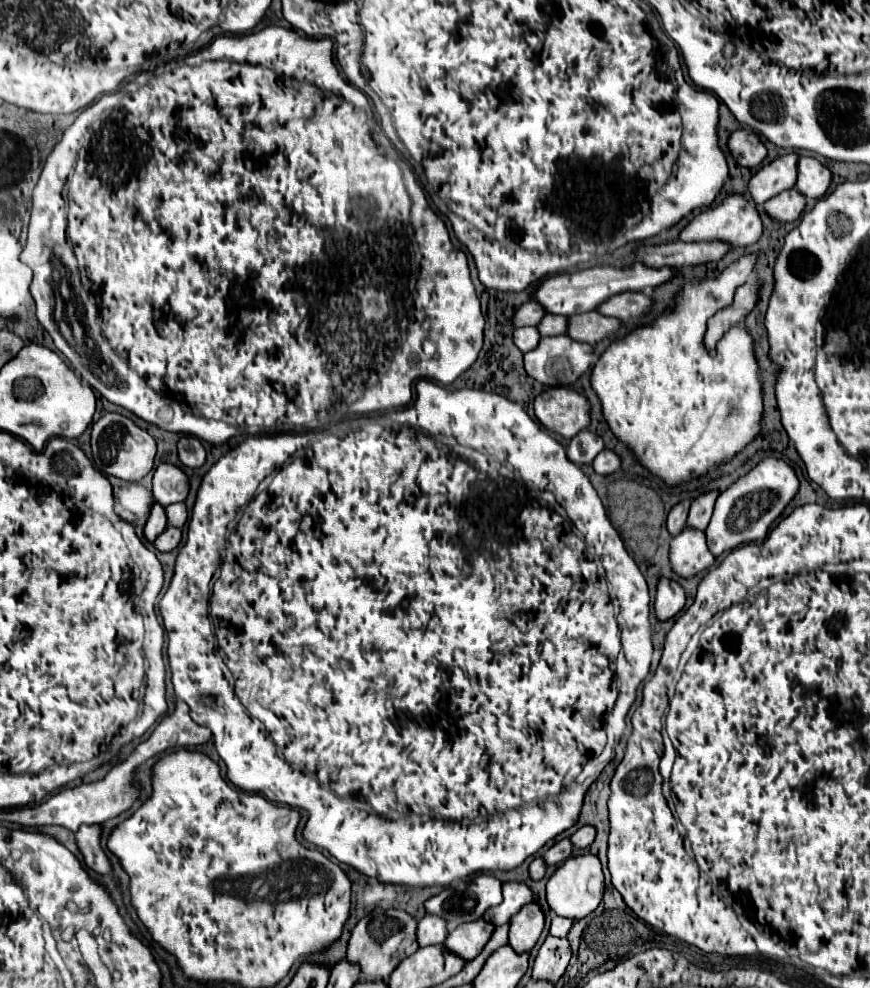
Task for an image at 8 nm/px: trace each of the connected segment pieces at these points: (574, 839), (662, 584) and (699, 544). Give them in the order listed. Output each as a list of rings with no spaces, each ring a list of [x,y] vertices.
[[[581,826],[569,840],[571,840],[573,848],[583,850],[583,848],[593,844],[593,840],[595,840],[595,828],[593,826]]]
[[[661,578],[659,584],[657,584],[657,596],[655,596],[655,616],[657,616],[657,620],[665,622],[665,620],[673,618],[683,606],[685,606],[683,588],[677,582]]]
[[[685,530],[671,540],[669,560],[673,572],[681,578],[691,578],[715,562],[705,544],[705,534]]]

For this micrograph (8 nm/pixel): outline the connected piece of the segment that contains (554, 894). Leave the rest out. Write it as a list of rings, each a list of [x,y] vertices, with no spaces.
[[[581,854],[565,860],[555,874],[549,878],[545,886],[545,898],[549,904],[549,910],[557,916],[565,916],[569,920],[581,920],[587,914],[591,914],[603,898],[605,882],[603,882],[603,872],[601,872],[601,862],[593,854]]]

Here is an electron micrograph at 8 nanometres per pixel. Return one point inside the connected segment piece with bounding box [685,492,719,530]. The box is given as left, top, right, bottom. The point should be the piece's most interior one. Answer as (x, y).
(701, 509)

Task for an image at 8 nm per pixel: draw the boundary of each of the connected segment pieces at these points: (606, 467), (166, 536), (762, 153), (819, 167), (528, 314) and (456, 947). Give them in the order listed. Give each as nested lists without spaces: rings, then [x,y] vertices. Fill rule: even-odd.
[[[603,450],[597,454],[597,458],[593,460],[593,470],[595,474],[599,476],[607,476],[607,474],[613,474],[617,468],[619,468],[619,456],[611,450]]]
[[[169,526],[169,528],[165,528],[165,532],[161,532],[157,536],[157,540],[153,542],[153,546],[159,552],[171,552],[171,550],[175,550],[179,546],[179,542],[181,542],[181,530]]]
[[[745,128],[731,132],[727,140],[727,148],[729,148],[729,154],[735,158],[735,162],[745,168],[759,166],[767,156],[767,148],[763,146],[763,142],[755,138],[751,130],[745,130]]]
[[[799,158],[797,162],[797,184],[795,188],[805,196],[805,198],[821,198],[825,196],[829,184],[831,184],[831,172],[815,158]]]
[[[533,300],[531,302],[525,302],[525,304],[521,304],[515,310],[515,314],[513,314],[513,326],[515,328],[521,328],[521,326],[537,326],[541,316],[545,316],[543,308],[539,308],[537,304],[533,304]]]
[[[475,920],[475,924],[461,924],[459,928],[455,928],[447,934],[447,940],[443,942],[443,946],[451,954],[469,962],[483,950],[483,946],[491,938],[493,930],[495,930],[495,926],[487,924],[485,920]]]

